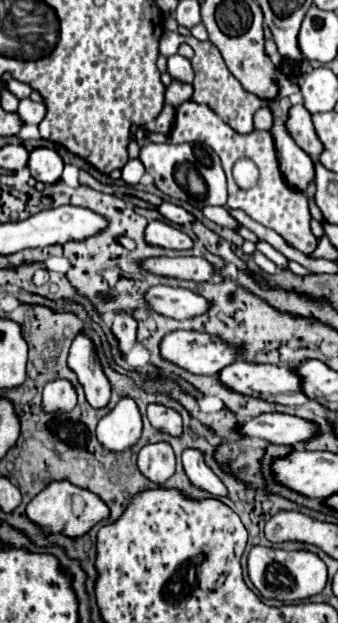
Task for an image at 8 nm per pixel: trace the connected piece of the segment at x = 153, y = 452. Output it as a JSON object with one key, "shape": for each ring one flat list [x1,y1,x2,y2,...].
{"shape":[[147,444,139,452,139,472,157,486,163,486,175,472,175,454,169,444]]}

